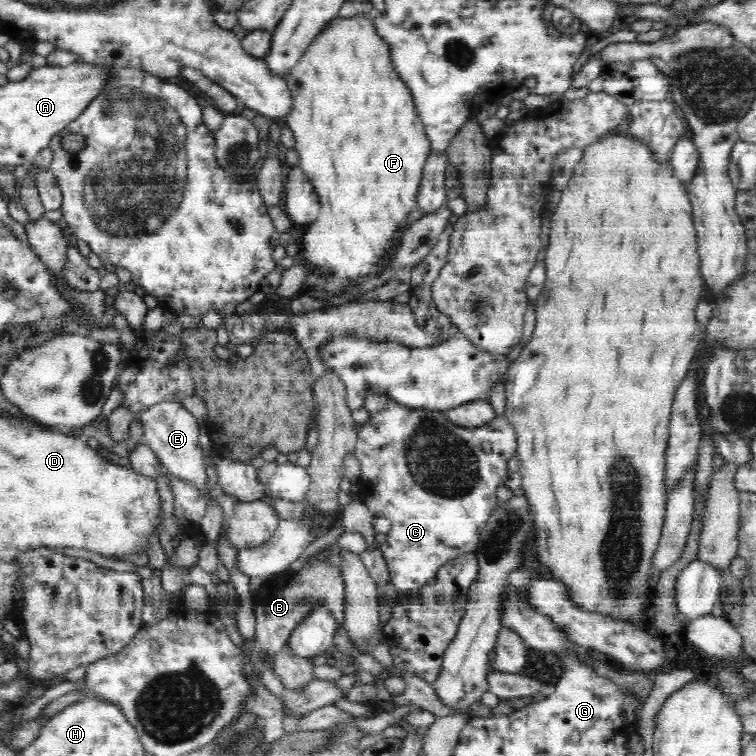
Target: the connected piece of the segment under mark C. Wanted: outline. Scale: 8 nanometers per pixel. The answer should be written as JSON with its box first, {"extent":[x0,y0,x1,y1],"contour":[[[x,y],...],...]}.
{"extent":[354,394,516,591],"contour":[[[380,394],[368,395],[363,407],[370,418],[360,428],[355,444],[354,454],[361,466],[358,500],[375,516],[392,521],[387,539],[378,549],[385,558],[395,590],[416,591],[436,576],[446,562],[477,549],[483,528],[498,502],[498,489],[510,473],[508,460],[516,455],[516,431],[504,415],[480,428],[463,428],[450,422],[444,411],[411,409]]]}

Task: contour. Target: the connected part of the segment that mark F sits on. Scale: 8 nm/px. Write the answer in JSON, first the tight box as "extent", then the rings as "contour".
{"extent":[285,13,432,280],"contour":[[[364,13],[348,18],[337,15],[331,21],[328,21],[312,41],[312,44],[306,49],[306,52],[300,57],[298,64],[289,70],[285,79],[288,88],[292,91],[292,110],[285,117],[285,123],[292,130],[296,139],[294,148],[300,155],[299,167],[308,177],[308,182],[315,189],[316,196],[318,196],[321,203],[321,210],[316,221],[308,226],[308,230],[304,234],[304,258],[308,260],[308,264],[312,264],[322,274],[332,274],[332,276],[338,276],[340,280],[360,280],[360,276],[372,278],[370,274],[376,276],[376,273],[372,270],[378,268],[388,254],[391,256],[392,244],[390,242],[394,238],[394,232],[400,230],[400,222],[406,218],[406,214],[410,210],[414,210],[414,200],[416,200],[417,192],[423,183],[424,166],[426,166],[428,158],[432,155],[432,143],[430,143],[427,134],[424,132],[424,125],[422,125],[418,111],[416,111],[412,93],[392,66],[388,43],[376,34],[376,27],[368,19],[368,15]]]}

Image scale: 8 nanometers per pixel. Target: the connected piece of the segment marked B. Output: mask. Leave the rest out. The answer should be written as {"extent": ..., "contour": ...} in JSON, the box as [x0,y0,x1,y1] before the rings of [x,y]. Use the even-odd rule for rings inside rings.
{"extent":[244,531,369,701],"contour":[[[344,531],[337,538],[337,545],[325,549],[315,554],[315,562],[313,565],[303,566],[298,572],[278,573],[273,579],[265,579],[264,588],[254,595],[253,608],[255,615],[255,638],[253,640],[246,640],[245,644],[250,649],[250,654],[245,656],[244,675],[246,675],[249,684],[253,689],[254,701],[257,697],[257,679],[261,677],[261,670],[266,664],[273,664],[276,655],[280,653],[289,642],[292,632],[304,621],[309,613],[318,605],[330,609],[332,617],[337,622],[337,627],[342,627],[345,620],[344,610],[344,579],[340,568],[334,566],[328,560],[329,555],[341,553],[342,549],[349,552],[357,553],[366,551],[369,548],[366,539],[359,532]],[[255,670],[259,677],[253,677]]]}

